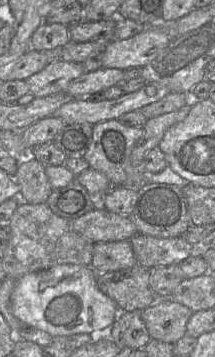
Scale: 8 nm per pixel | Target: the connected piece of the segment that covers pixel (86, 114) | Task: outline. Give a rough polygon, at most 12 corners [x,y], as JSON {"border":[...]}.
{"border":[[160,83],[113,100],[75,98],[52,116],[66,124],[118,120],[169,93]]}

